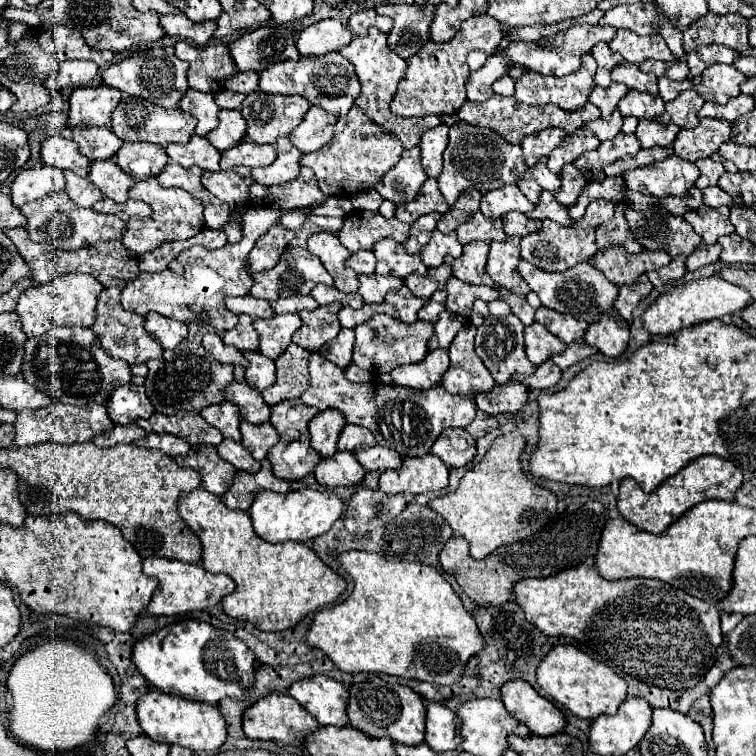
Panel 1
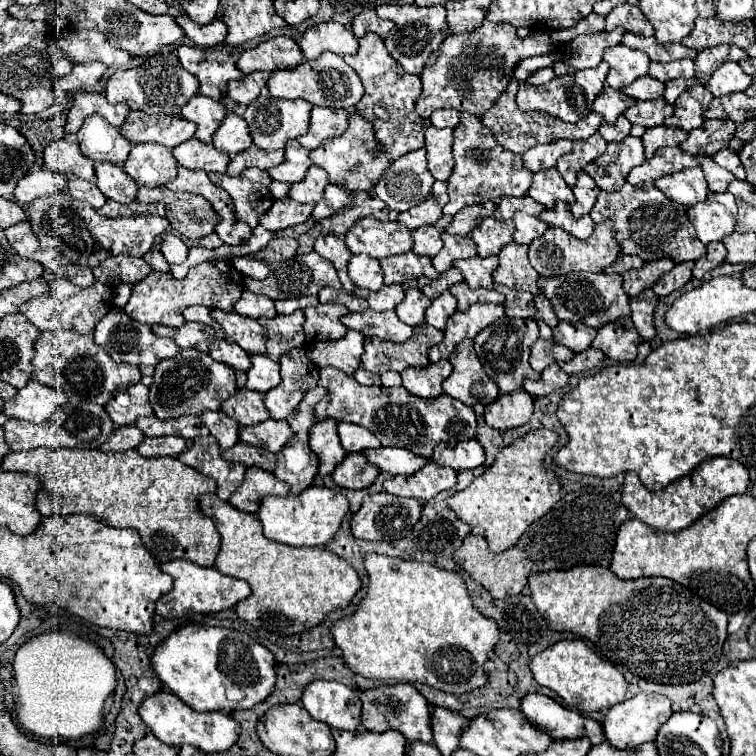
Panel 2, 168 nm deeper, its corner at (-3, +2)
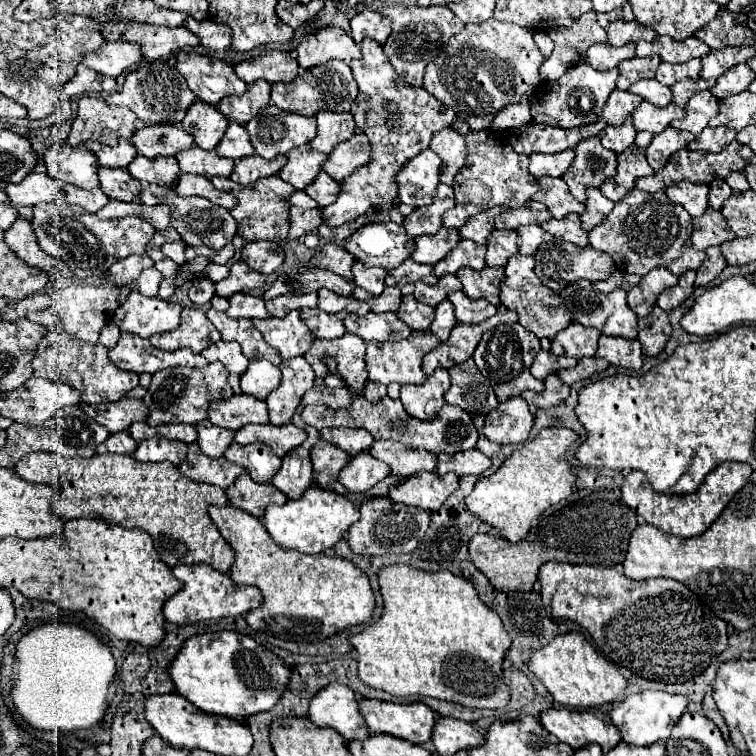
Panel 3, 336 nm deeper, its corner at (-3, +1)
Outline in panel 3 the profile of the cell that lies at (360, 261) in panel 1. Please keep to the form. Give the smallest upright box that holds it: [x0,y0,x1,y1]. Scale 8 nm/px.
[354,261,386,295]

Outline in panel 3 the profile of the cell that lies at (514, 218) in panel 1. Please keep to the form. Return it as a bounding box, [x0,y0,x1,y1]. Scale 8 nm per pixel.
[516,225,548,255]

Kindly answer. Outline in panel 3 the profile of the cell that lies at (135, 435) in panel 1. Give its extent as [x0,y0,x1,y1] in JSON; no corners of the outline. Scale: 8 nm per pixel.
[96,431,136,455]

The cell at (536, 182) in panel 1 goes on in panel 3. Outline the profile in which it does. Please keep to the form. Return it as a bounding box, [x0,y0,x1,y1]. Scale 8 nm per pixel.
[532,179,584,219]

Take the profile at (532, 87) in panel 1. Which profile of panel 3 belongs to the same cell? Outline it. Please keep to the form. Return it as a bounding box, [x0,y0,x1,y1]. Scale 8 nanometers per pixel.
[530,63,618,129]

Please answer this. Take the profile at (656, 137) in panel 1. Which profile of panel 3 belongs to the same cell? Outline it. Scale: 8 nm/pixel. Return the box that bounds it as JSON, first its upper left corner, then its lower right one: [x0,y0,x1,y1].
[646,127,694,171]

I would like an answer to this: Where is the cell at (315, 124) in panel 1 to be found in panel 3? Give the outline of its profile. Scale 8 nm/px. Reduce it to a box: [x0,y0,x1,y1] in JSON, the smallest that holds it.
[310,111,354,153]

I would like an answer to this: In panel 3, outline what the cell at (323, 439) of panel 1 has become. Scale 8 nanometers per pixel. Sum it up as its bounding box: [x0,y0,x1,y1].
[310,441,350,495]

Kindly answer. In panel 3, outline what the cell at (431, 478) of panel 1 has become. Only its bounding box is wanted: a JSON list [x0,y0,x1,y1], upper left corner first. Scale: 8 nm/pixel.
[388,473,458,511]

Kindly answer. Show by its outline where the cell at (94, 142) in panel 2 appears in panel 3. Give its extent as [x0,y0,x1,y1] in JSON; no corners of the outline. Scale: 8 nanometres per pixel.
[86,139,138,169]

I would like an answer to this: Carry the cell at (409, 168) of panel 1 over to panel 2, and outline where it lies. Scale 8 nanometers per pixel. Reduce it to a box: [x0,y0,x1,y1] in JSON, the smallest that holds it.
[374,150,434,212]

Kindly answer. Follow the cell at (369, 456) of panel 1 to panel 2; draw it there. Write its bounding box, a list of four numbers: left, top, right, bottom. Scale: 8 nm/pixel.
[364,448,426,474]

